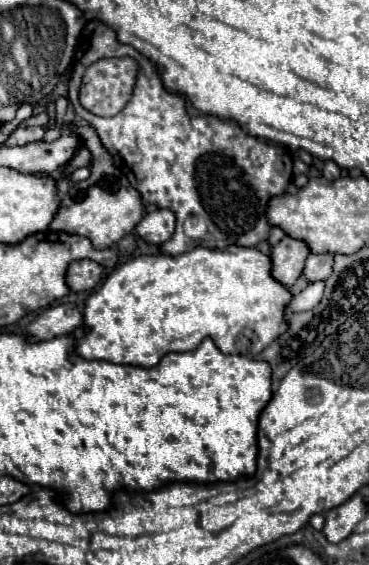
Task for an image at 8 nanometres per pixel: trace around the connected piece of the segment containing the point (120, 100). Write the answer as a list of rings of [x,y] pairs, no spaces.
[[[129,56],[127,58],[103,58],[91,64],[83,76],[81,90],[79,90],[81,106],[95,116],[109,118],[109,116],[119,114],[125,108],[125,104],[131,100],[133,90],[135,90],[135,82],[137,82],[135,64],[137,64],[135,58],[129,58]]]

